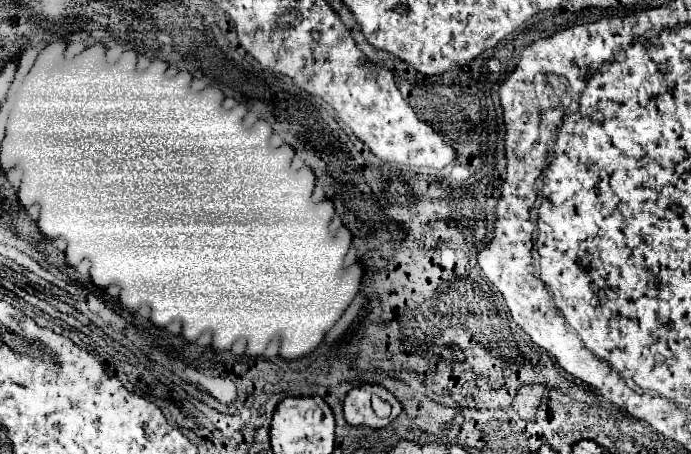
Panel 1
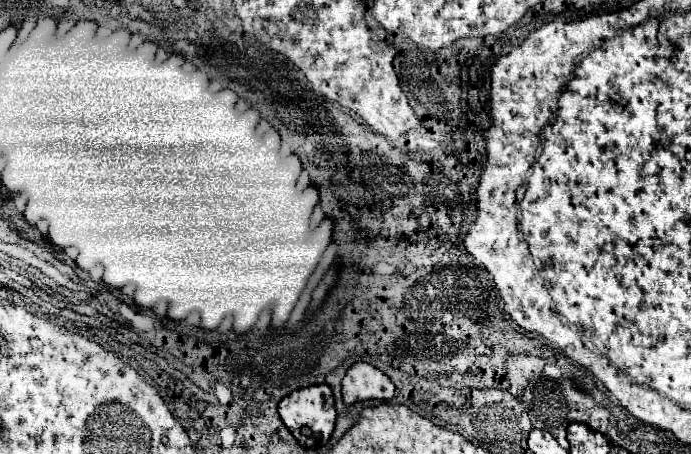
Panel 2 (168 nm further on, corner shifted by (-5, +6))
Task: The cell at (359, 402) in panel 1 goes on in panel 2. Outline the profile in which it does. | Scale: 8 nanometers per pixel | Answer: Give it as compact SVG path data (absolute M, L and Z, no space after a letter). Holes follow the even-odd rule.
M355 363L343 379L343 401L353 405L375 397L395 397L393 381L369 363Z

